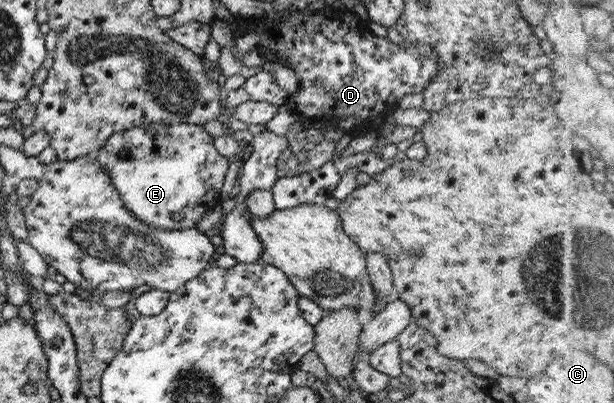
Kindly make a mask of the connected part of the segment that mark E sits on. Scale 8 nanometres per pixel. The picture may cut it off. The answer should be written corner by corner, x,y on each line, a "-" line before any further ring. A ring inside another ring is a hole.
161,121
143,123
115,132
103,142
101,148
94,151
92,162
99,166
103,175
107,175
109,183
120,195
123,207
137,221
153,229
167,230
195,228
206,210
219,203
220,189
229,166
227,158
217,154
213,147
213,138
202,126
188,123
167,124
-
173,213
181,215
181,219
173,221

